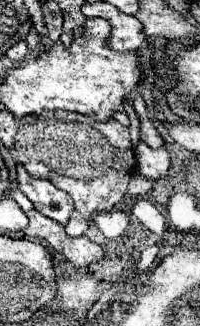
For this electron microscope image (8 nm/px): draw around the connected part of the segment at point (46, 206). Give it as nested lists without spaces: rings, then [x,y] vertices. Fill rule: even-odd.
[[[16,165],[16,179],[18,189],[32,201],[36,211],[60,225],[66,225],[68,215],[72,213],[72,201],[64,191],[56,189],[50,181],[30,177],[22,165]]]

